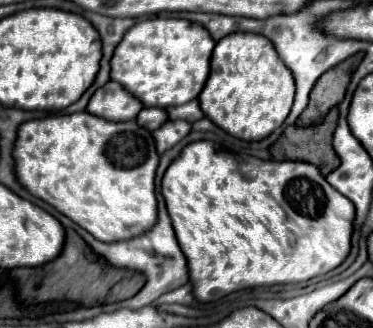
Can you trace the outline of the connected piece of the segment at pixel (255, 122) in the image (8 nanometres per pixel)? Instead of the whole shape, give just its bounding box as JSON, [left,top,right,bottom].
[199,32,295,140]

